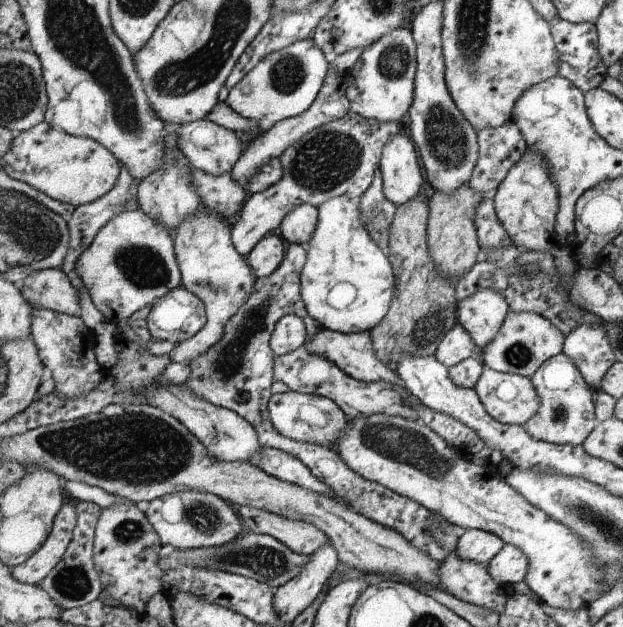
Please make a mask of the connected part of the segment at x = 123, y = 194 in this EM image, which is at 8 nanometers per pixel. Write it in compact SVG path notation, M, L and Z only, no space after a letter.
M122 166L123 172L115 184L115 188L105 196L99 198L95 202L85 204L83 206L79 206L76 208L73 218L69 220L68 227L69 232L71 233L71 238L69 242L69 254L67 254L67 258L65 258L65 262L63 262L63 272L67 273L67 276L71 279L73 286L75 286L75 290L77 290L77 294L79 294L79 302L83 302L83 318L87 320L87 324L91 326L93 322L99 326L99 334L111 334L113 330L109 328L109 326L105 326L103 322L107 319L101 311L97 312L97 307L95 303L92 301L91 294L89 294L89 290L87 290L86 282L83 280L83 277L77 272L77 260L81 258L81 254L87 250L93 244L93 240L97 234L99 234L99 230L105 226L111 219L115 218L117 214L123 214L125 210L127 210L127 204L131 202L131 200L135 199L137 201L137 187L135 187L135 178L133 178L133 174Z

